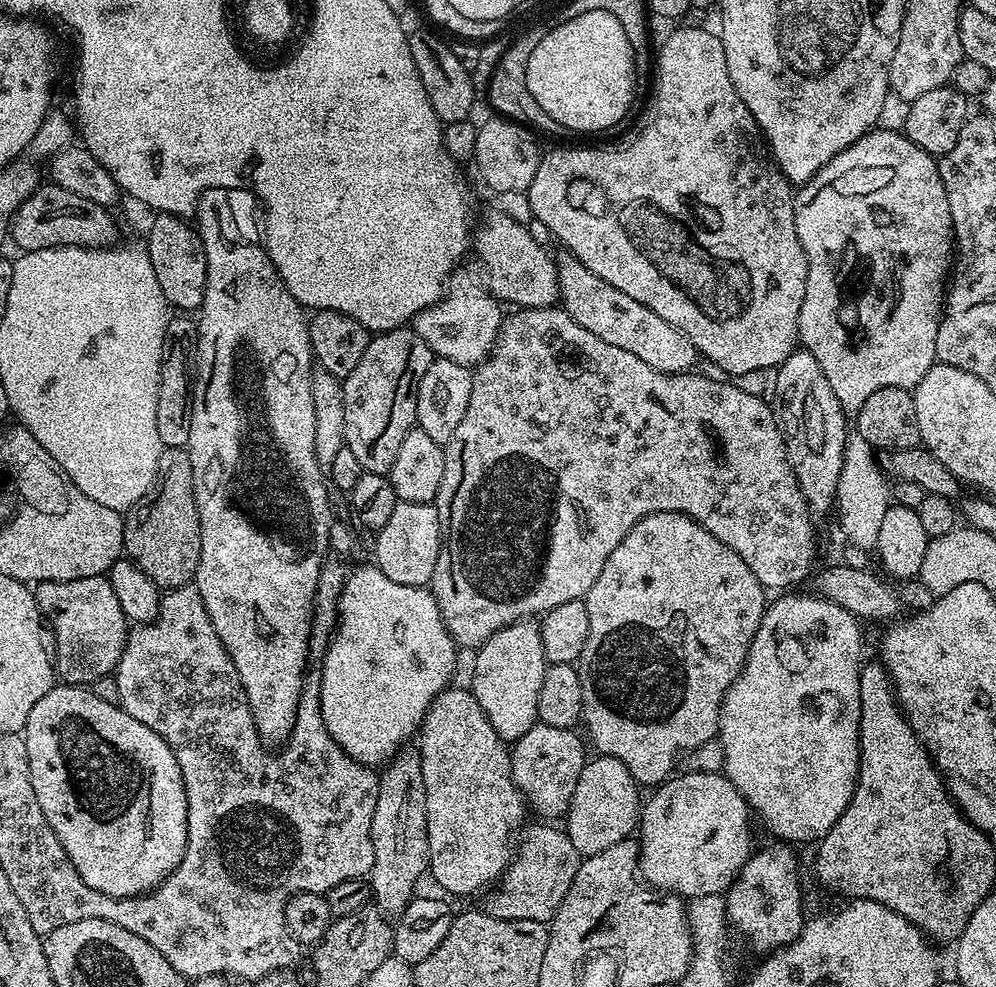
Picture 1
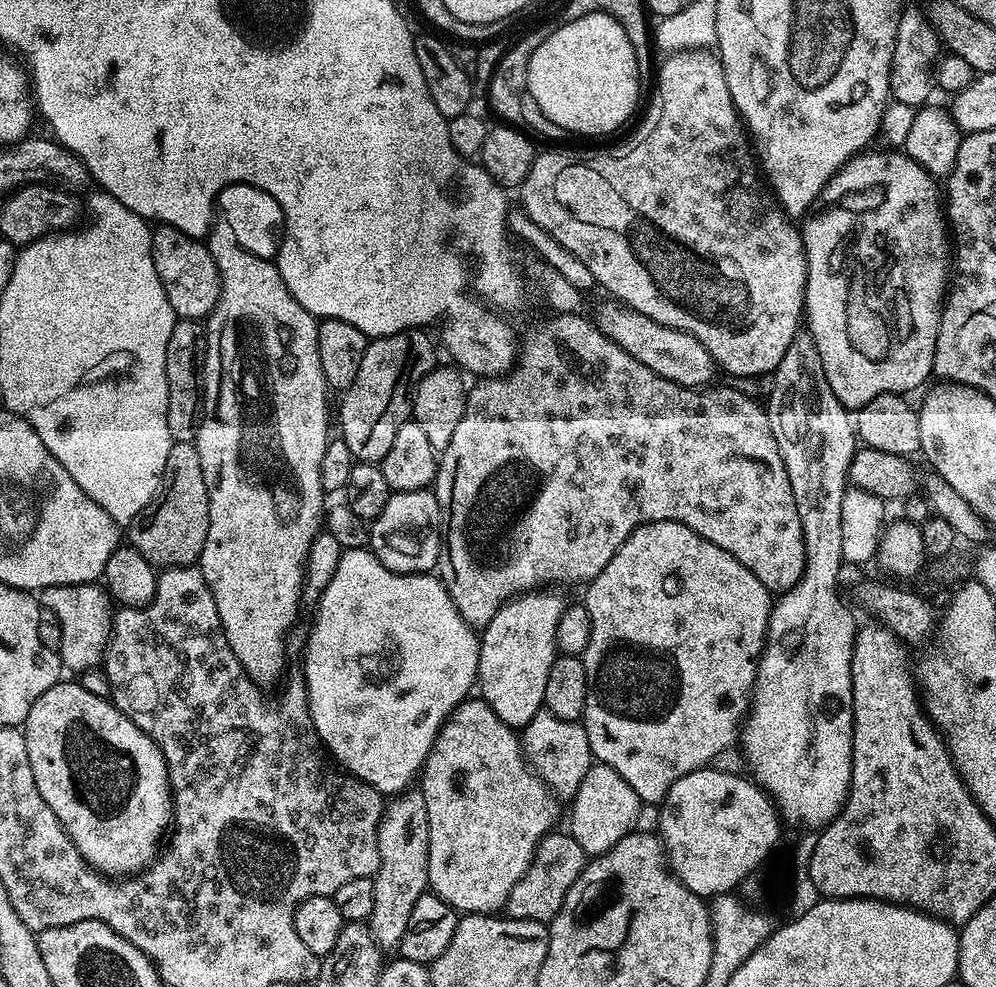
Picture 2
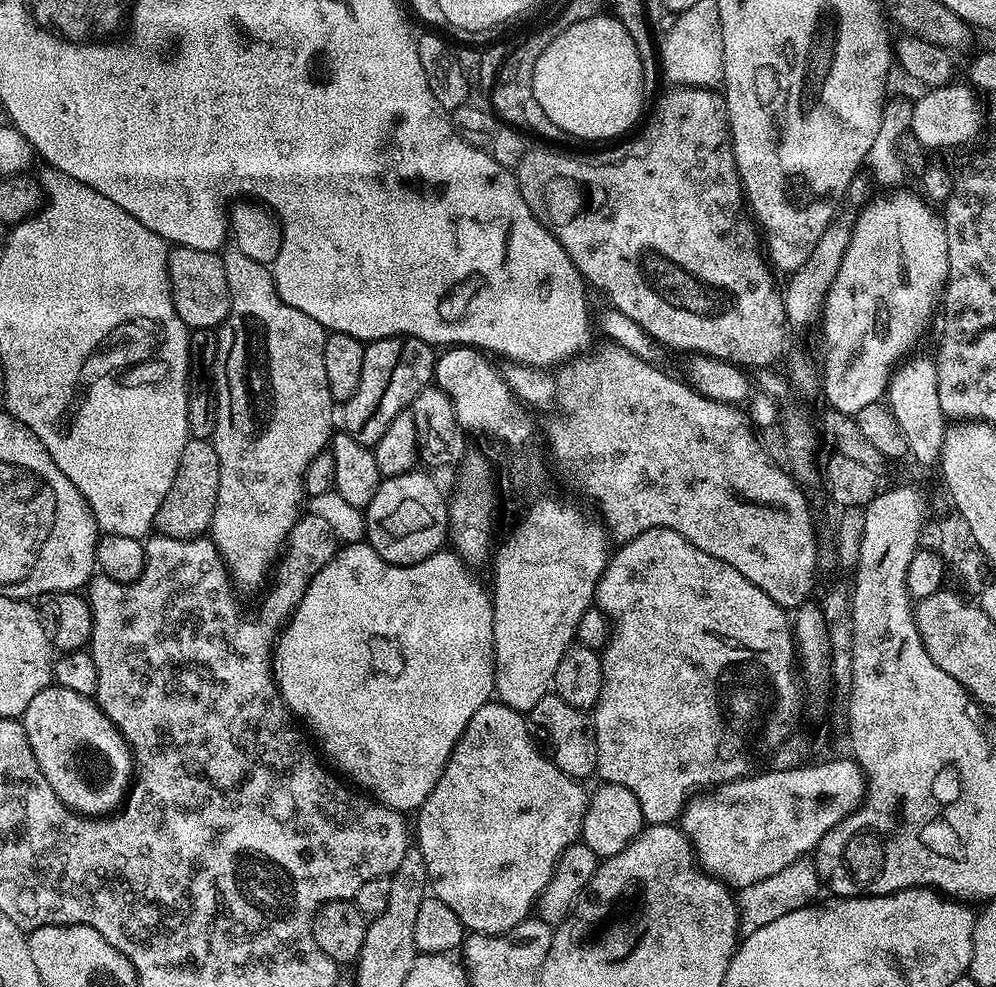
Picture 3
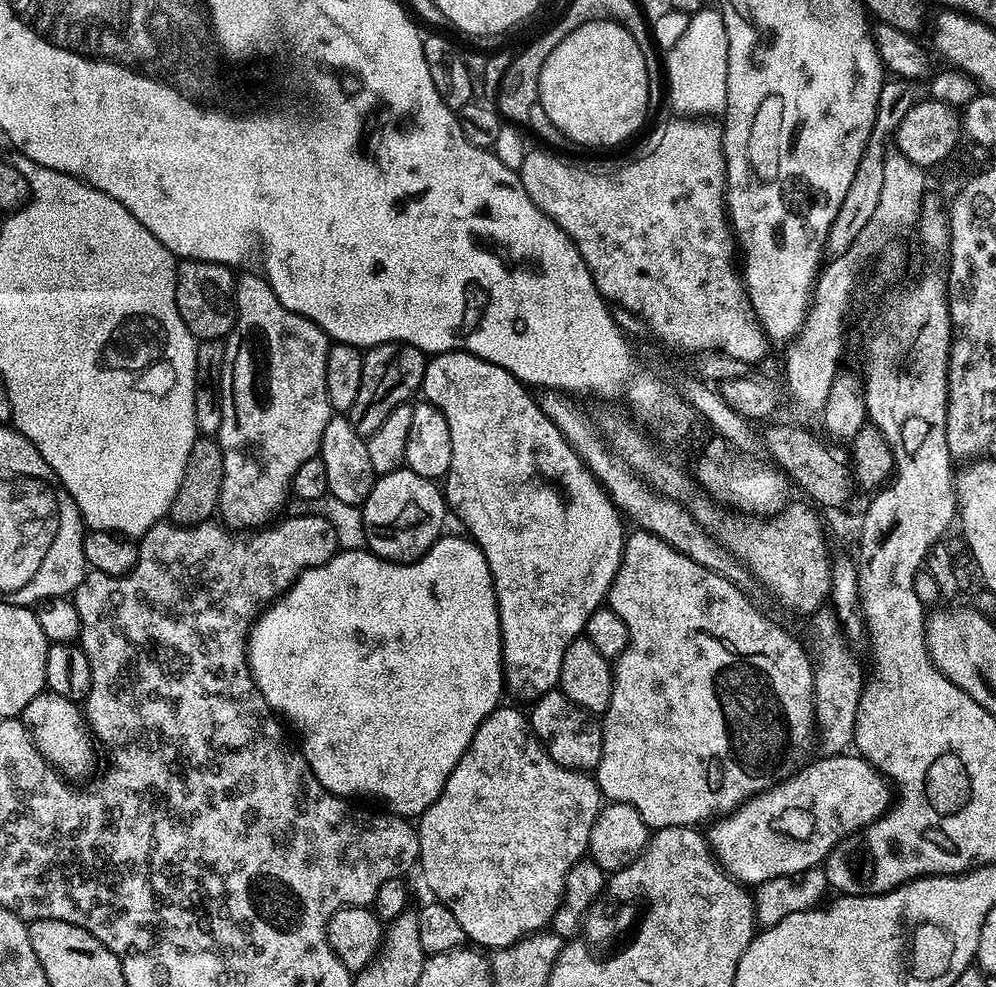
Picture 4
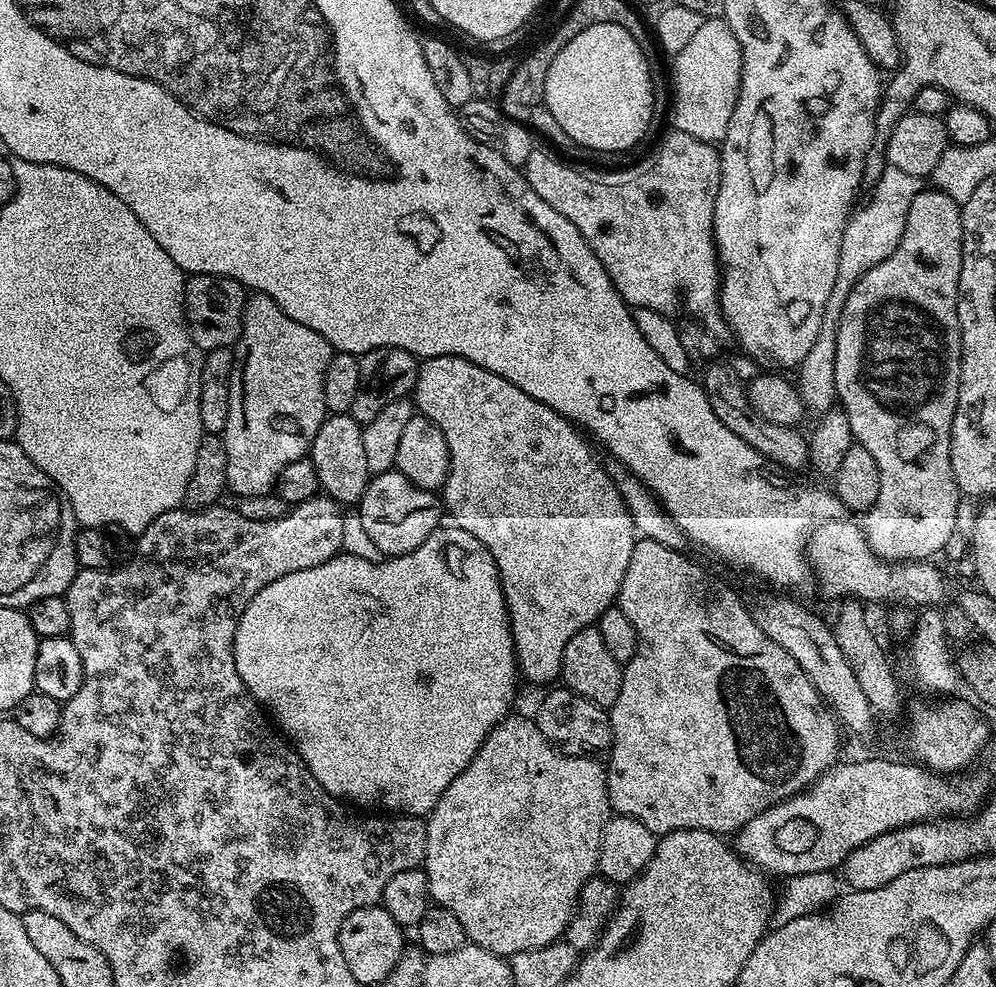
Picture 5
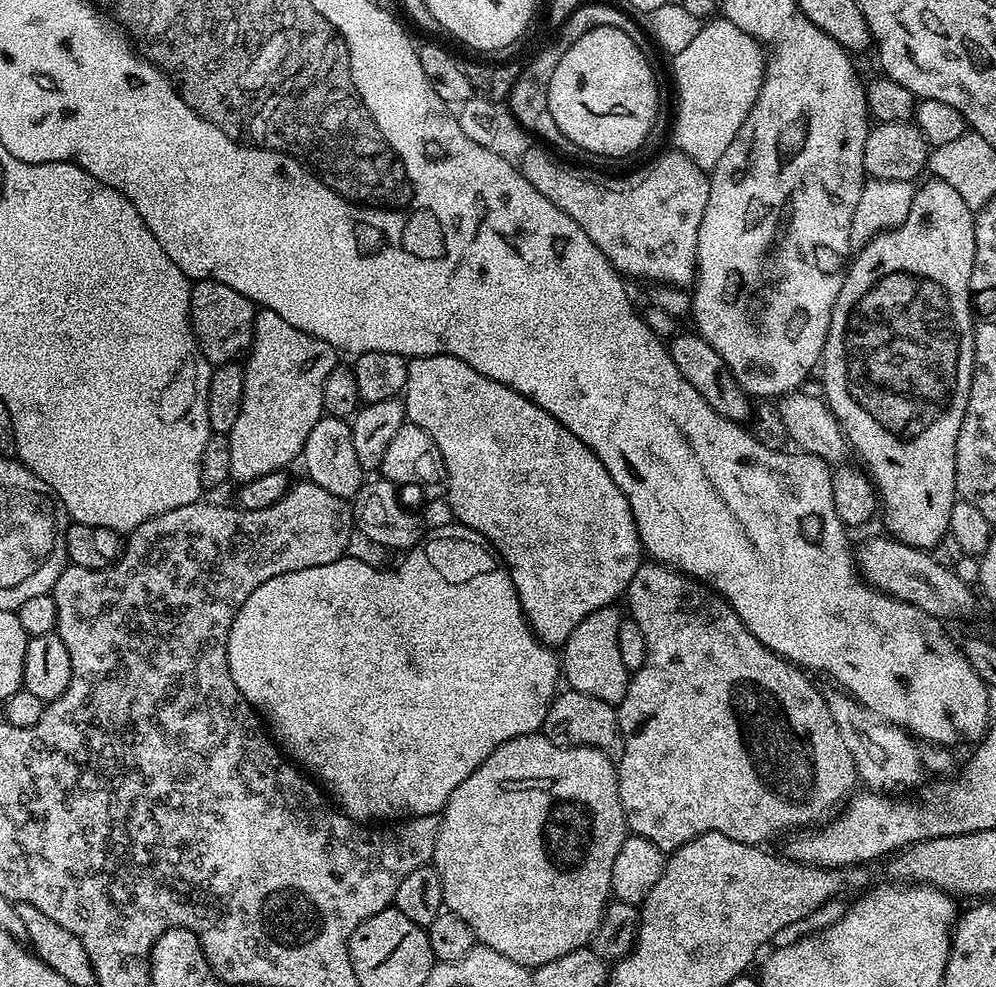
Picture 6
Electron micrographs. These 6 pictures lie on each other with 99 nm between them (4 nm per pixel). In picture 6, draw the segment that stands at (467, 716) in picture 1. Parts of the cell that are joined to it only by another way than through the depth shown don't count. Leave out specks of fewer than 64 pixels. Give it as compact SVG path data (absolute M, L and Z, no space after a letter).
M531 732L505 744L499 744L494 754L490 754L490 758L486 758L486 762L482 762L482 766L478 766L478 770L474 770L474 774L470 774L470 778L466 778L466 782L462 782L462 786L458 786L454 794L450 794L440 816L440 829L431 867L436 868L438 878L442 878L445 909L458 914L462 922L466 922L470 930L474 930L477 941L483 947L498 950L498 954L510 958L510 962L518 962L526 969L535 970L546 962L554 962L554 958L562 958L562 954L570 954L570 950L585 947L591 941L612 896L614 858L618 856L618 850L622 848L622 842L628 835L630 833L622 810L622 798L618 794L618 778L613 757L596 748L554 746L554 742L550 742L540 732Z

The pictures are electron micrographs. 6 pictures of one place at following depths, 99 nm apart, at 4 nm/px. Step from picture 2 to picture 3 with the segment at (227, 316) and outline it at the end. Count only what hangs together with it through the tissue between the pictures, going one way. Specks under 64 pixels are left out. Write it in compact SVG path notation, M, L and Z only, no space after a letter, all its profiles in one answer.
M237 250L225 251L222 259L226 270L226 282L230 286L230 310L226 314L223 324L216 332L216 365L212 367L212 383L214 385L214 407L216 409L216 425L210 437L214 450L218 456L218 498L212 515L210 539L216 546L229 577L235 583L240 583L244 588L256 588L264 579L269 579L274 565L281 559L282 553L288 542L290 530L302 515L300 503L306 500L304 491L304 475L306 466L314 462L320 452L329 447L330 437L333 435L332 408L334 401L331 396L330 386L327 384L326 364L323 362L323 346L326 330L310 314L302 314L302 310L294 310L282 298L276 289L276 277L265 265L259 264Z

